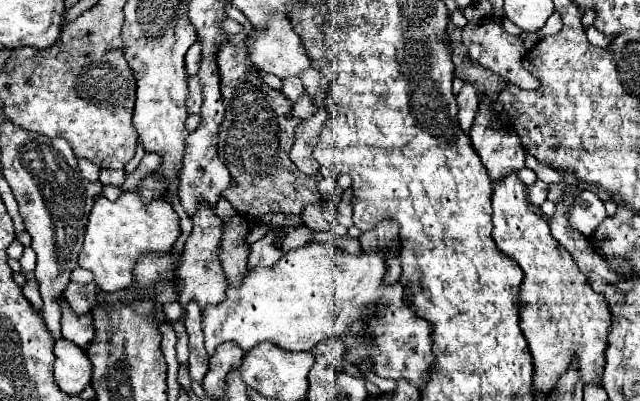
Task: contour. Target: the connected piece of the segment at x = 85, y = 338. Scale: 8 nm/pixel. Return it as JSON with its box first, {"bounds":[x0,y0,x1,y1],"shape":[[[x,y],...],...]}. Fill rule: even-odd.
{"bounds":[58,297,94,349],"shape":[[[58,297],[58,303],[62,307],[62,337],[66,337],[68,341],[74,341],[78,347],[86,349],[94,339],[92,315],[90,313],[76,315],[62,297]]]}

